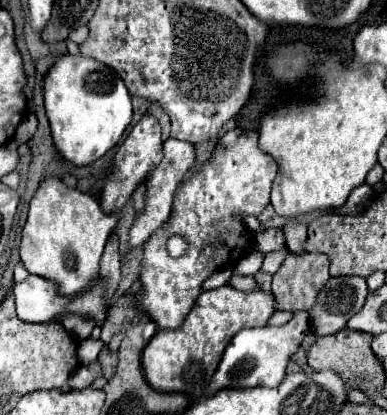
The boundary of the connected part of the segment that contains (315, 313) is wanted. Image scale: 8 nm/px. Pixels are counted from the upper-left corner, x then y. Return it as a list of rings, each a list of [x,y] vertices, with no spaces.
[[[331,277],[319,293],[315,307],[309,311],[315,333],[333,335],[363,307],[367,299],[367,283],[363,277]]]

